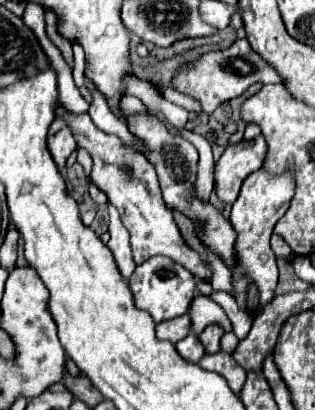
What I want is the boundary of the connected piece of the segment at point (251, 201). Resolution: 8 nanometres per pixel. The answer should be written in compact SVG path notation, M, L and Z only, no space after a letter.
M258 169L252 175L244 179L242 191L238 195L238 201L232 205L230 223L234 231L238 233L236 239L236 253L238 253L238 265L232 273L234 287L236 287L236 303L248 311L246 307L246 289L250 283L254 283L260 291L260 307L270 303L274 299L274 289L278 281L278 267L274 253L270 249L270 235L276 225L276 221L286 213L290 207L290 201L294 197L294 175L290 171L284 171L280 175L272 175L266 169Z

